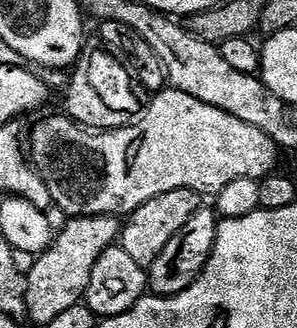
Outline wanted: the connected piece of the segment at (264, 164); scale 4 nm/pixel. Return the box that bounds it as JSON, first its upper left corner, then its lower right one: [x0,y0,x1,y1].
[27,88,279,219]

